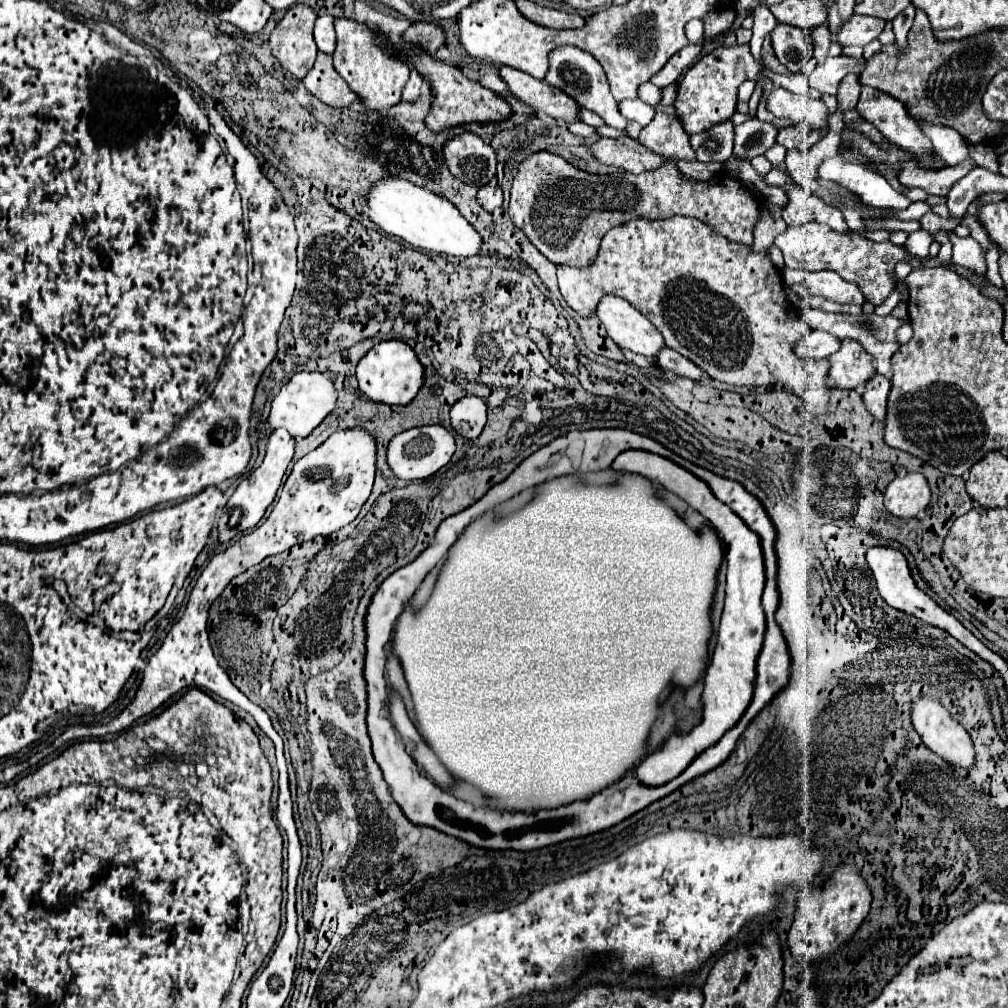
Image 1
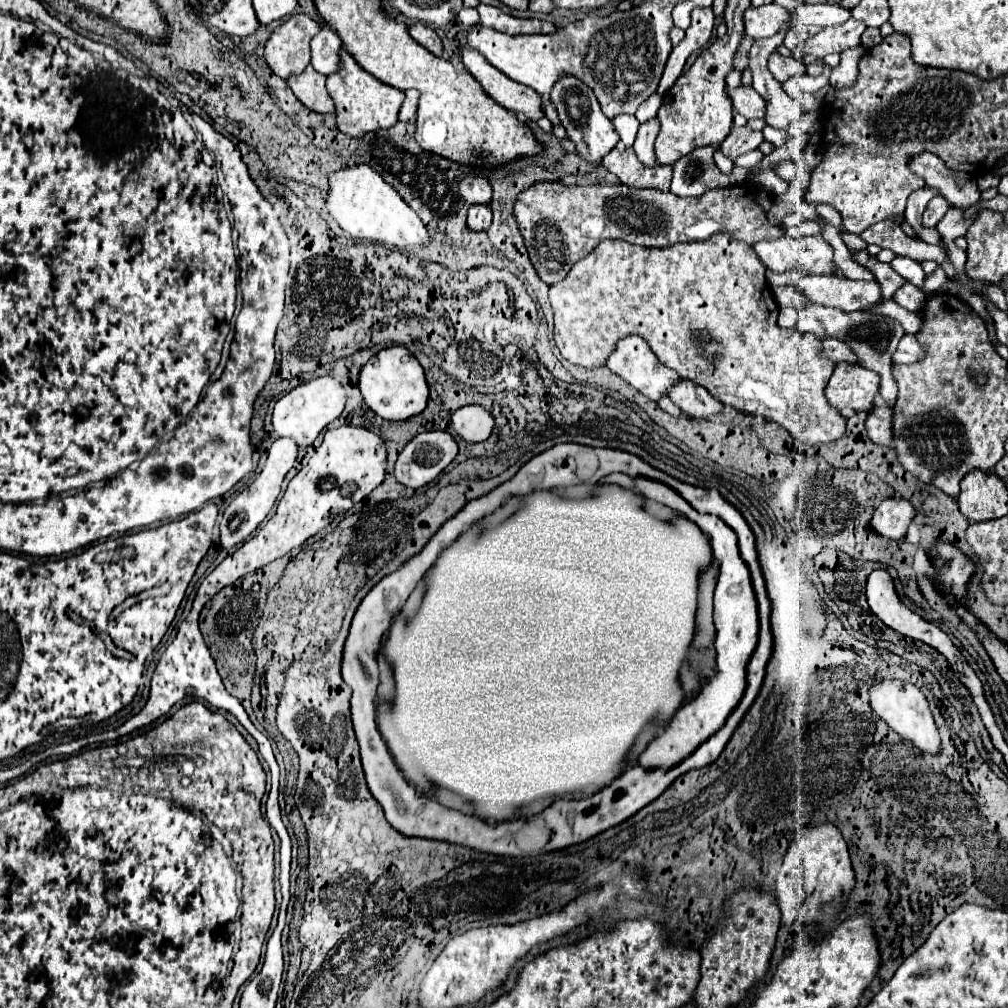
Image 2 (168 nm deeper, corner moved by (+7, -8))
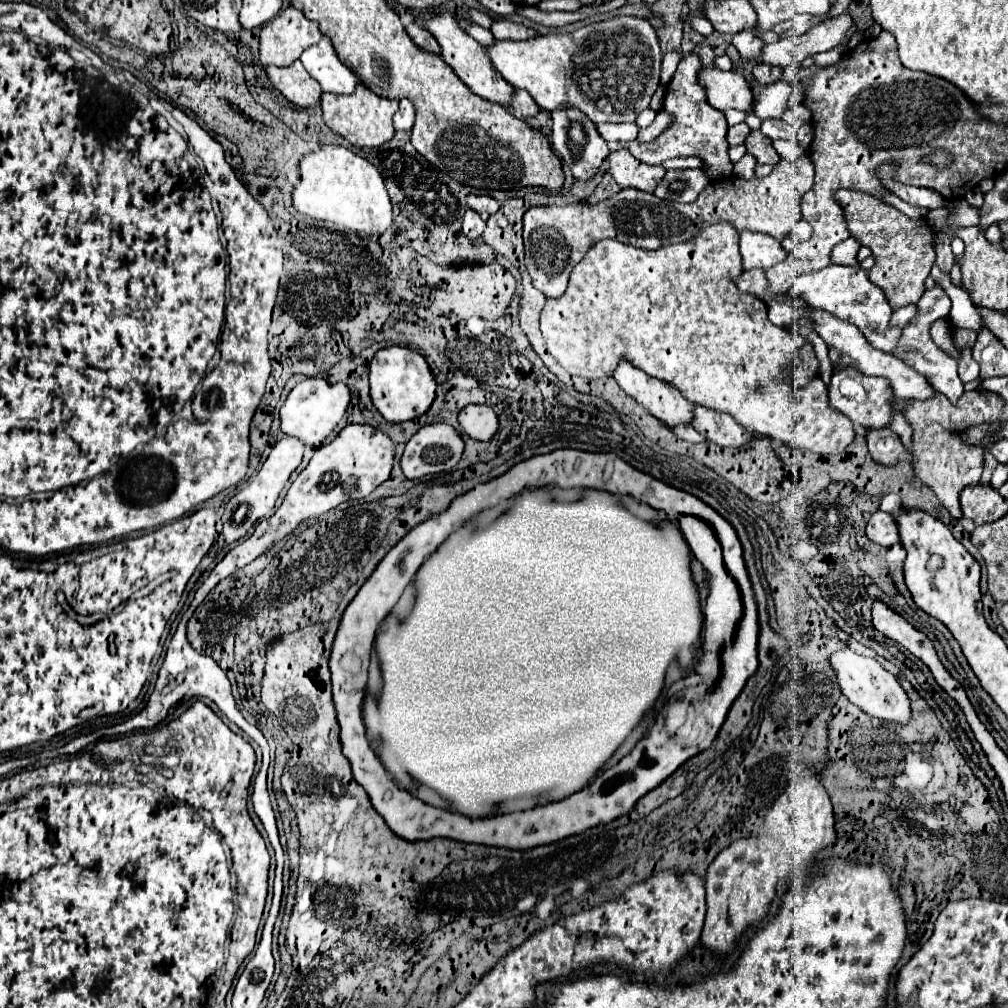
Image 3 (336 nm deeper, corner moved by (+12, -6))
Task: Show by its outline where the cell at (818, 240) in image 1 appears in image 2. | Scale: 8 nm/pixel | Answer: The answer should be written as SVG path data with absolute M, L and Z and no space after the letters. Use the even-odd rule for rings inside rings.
M779 237L773 241L759 241L753 245L767 269L785 273L795 267L803 267L809 275L841 275L833 263L833 247L821 237Z

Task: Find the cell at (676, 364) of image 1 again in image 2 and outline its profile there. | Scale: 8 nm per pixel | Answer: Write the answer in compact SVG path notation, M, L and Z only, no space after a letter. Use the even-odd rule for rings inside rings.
M679 379L673 389L669 389L669 399L687 415L691 417L705 417L711 419L719 413L721 403L705 389L695 385L693 381Z

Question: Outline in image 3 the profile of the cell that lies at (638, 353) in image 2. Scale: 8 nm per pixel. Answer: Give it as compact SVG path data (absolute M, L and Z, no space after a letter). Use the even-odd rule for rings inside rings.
M622 361L618 365L614 379L632 399L636 399L650 415L654 415L666 427L692 423L694 405L686 401L672 385L646 375L628 361Z

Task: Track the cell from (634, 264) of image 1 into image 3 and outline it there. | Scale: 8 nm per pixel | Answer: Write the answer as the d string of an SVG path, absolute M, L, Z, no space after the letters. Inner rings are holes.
M728 221L708 225L708 227L700 229L696 233L696 237L692 237L692 239L688 239L684 243L678 243L678 245L660 247L656 251L638 249L638 247L624 245L624 243L614 241L614 239L602 239L596 245L592 245L590 251L584 255L584 259L574 267L574 271L570 275L570 283L568 283L566 293L562 297L558 297L558 299L548 299L546 301L546 305L544 305L542 313L540 313L540 329L542 329L542 335L546 339L548 351L554 355L554 359L570 375L578 375L578 377L586 377L586 379L612 377L614 371L616 371L616 367L618 367L618 363L628 359L628 363L632 363L640 371L644 371L644 373L648 373L648 375L652 375L652 377L656 377L656 379L660 379L664 383L676 387L688 401L692 401L696 405L704 405L704 407L716 409L716 411L730 413L738 423L742 423L746 429L752 429L760 437L778 439L778 441L782 441L782 443L786 443L786 445L790 445L794 449L806 449L806 451L812 451L812 453L818 453L818 455L836 455L836 453L842 453L854 441L854 437L856 437L854 425L840 411L828 409L828 389L822 383L822 379L820 377L810 379L810 383L804 389L794 391L794 397L792 397L792 387L782 377L782 373L786 373L788 367L792 365L792 361L796 359L796 351L802 345L806 345L808 341L798 339L786 327L776 327L774 323L770 323L768 321L768 315L766 315L766 305L758 297L754 297L754 295L740 293L738 287L734 285L734 279L740 273L742 273L742 259L740 259L740 251L738 251L738 231Z

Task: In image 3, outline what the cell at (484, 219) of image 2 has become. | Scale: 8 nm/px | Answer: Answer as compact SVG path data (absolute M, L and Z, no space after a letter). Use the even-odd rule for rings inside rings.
M468 209L464 215L464 235L468 239L478 239L482 235L484 227L486 227L486 223L482 221L482 217L476 211Z

